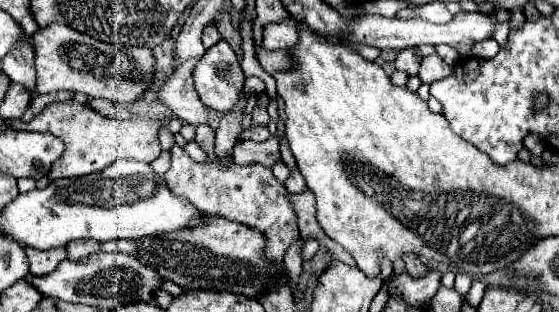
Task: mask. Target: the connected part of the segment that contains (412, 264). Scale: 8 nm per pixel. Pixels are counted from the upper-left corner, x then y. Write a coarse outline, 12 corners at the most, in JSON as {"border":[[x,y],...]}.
{"border":[[404,253],[402,261],[412,277],[426,275],[426,267],[414,253]]}

